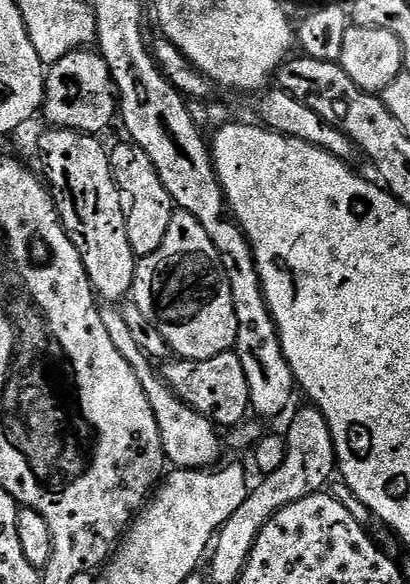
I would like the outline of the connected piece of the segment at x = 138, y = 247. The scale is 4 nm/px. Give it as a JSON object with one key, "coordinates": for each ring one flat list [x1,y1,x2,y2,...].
{"coordinates":[[111,145,108,161,116,184,120,187,120,195,124,197,124,217,126,218,126,234,130,238,130,246,137,258,154,254,158,246,162,246,162,238,166,238,166,230,170,226,170,218,174,205,166,186,162,186,162,178,158,178,158,170,154,170,154,162,138,145]]}

